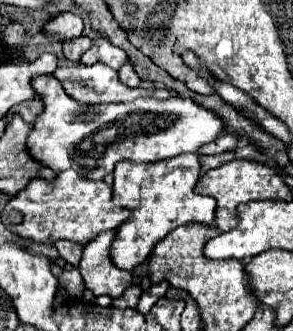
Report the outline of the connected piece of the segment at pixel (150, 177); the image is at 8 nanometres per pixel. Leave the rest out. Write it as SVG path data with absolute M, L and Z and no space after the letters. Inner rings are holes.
M179 154L175 158L149 162L149 164L131 164L119 162L115 166L113 182L113 204L129 210L129 218L119 226L115 242L111 244L111 260L119 264L121 270L133 270L139 266L171 230L183 224L211 224L215 216L215 200L195 194L193 188L201 176L197 154Z

